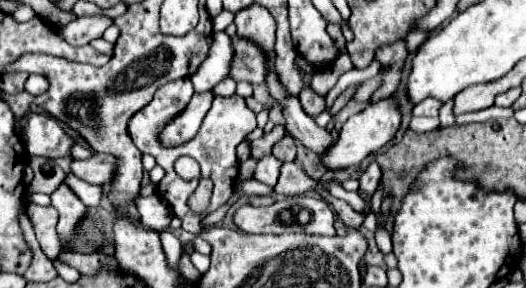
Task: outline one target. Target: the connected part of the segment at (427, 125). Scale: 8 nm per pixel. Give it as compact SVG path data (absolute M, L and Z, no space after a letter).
M414 117L410 121L410 129L418 131L418 133L426 133L426 131L432 131L432 129L438 129L438 127L440 127L438 117Z

